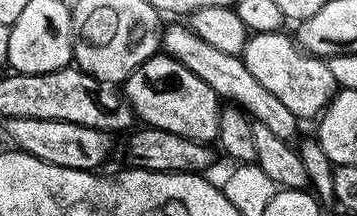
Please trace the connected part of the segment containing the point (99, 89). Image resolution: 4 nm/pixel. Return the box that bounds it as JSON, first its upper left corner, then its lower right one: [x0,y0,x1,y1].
[17,66,133,134]

